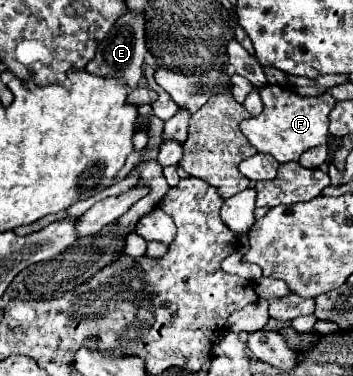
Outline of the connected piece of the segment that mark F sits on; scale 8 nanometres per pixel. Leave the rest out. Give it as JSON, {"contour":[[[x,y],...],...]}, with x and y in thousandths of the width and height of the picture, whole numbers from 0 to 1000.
{"contour":[[[768,223],[751,234],[734,234],[734,250],[751,277],[745,298],[683,330],[683,351],[734,404],[768,410],[790,436],[807,436],[824,426],[847,426],[853,410],[875,394],[926,383],[926,367],[932,367],[926,309],[955,271],[943,255],[915,250],[892,261],[858,261],[813,229],[768,229]]]}

